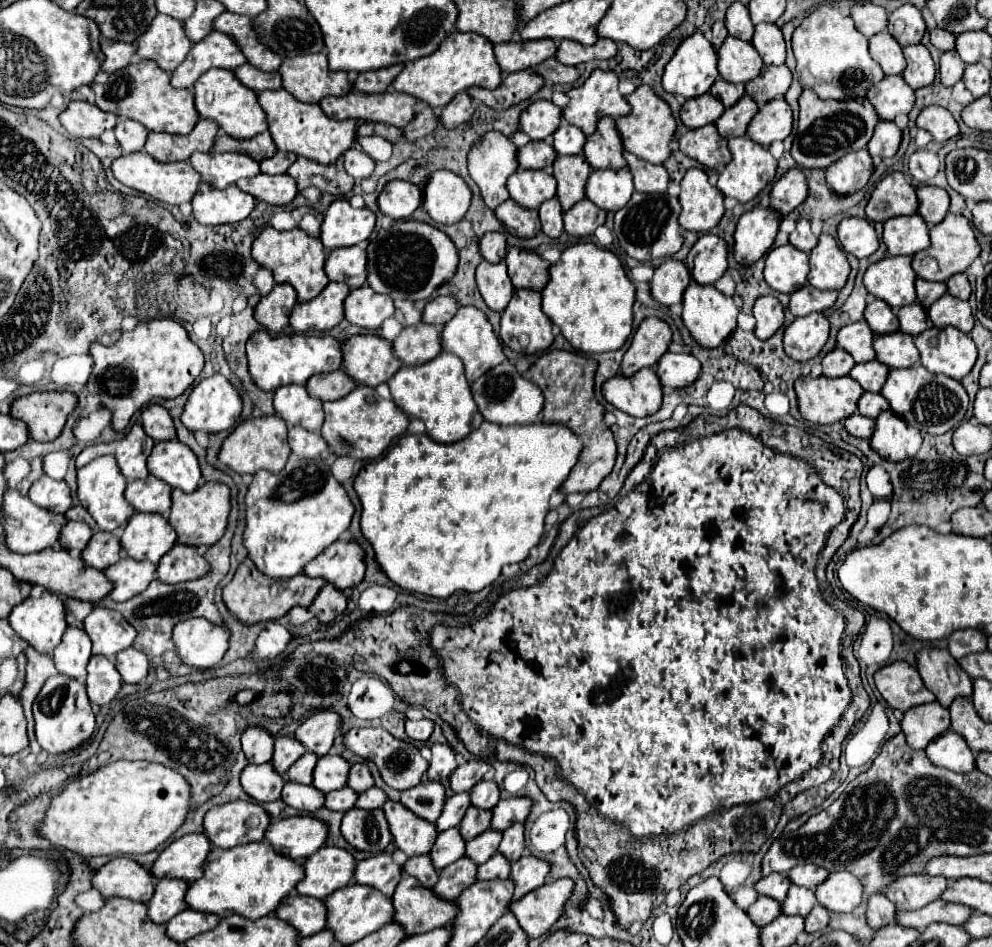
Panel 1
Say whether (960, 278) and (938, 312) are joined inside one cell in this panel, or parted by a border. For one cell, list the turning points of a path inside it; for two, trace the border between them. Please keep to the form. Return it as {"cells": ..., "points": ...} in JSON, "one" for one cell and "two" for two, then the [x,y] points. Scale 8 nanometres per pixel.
{"cells":"two","points":[[947,292],[953,295],[953,297],[958,297],[959,299],[964,299],[965,301],[968,301]]}

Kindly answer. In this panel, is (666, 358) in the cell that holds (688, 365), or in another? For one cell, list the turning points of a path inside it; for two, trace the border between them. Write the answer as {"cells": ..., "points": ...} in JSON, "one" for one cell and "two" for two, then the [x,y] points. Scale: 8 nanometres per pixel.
{"cells":"one","points":[[676,371]]}

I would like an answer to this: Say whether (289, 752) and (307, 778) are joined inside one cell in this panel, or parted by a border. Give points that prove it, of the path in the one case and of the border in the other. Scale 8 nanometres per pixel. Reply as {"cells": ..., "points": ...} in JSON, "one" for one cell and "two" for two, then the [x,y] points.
{"cells":"two","points":[[285,775],[291,768],[291,765],[306,752]]}

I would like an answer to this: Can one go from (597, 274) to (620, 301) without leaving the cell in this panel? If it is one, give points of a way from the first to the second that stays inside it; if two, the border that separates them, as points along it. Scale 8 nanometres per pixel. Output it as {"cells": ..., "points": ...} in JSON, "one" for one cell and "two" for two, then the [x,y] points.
{"cells":"one","points":[[611,286]]}

